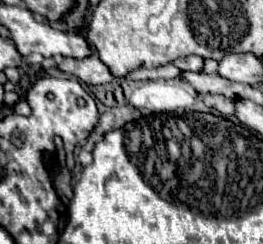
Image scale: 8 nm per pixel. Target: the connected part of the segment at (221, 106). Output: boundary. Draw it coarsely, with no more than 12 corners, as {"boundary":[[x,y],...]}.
{"boundary":[[205,94],[205,106],[223,116],[235,112],[235,102],[221,94]]}

